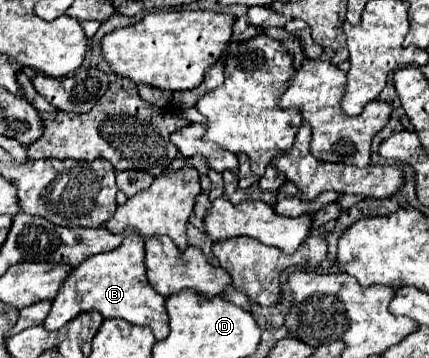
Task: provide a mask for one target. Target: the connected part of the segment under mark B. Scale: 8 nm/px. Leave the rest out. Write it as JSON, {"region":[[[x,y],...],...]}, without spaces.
{"region":[[[131,234],[123,244],[111,252],[97,254],[87,258],[87,262],[73,268],[71,276],[61,286],[59,294],[53,300],[51,314],[43,326],[47,330],[57,330],[81,312],[97,310],[103,318],[123,318],[131,324],[149,326],[157,340],[167,338],[169,334],[169,316],[165,310],[165,298],[155,292],[147,280],[145,272],[145,242],[141,236]]]}

